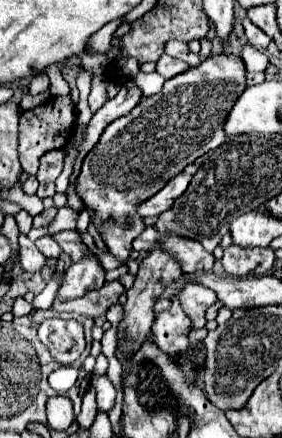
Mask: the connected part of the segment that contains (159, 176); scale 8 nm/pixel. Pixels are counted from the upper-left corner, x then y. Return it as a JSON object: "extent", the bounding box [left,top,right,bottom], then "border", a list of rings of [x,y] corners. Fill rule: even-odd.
{"extent":[77,56,245,262],"border":[[[209,56],[199,66],[167,80],[159,94],[145,96],[127,116],[117,118],[105,128],[103,138],[99,138],[97,146],[83,160],[77,194],[87,208],[97,212],[97,230],[101,230],[105,218],[115,218],[115,226],[105,230],[101,238],[117,260],[125,262],[129,258],[131,242],[145,228],[135,206],[159,192],[187,164],[193,164],[199,156],[225,142],[225,118],[245,88],[245,64],[241,56]]]}

